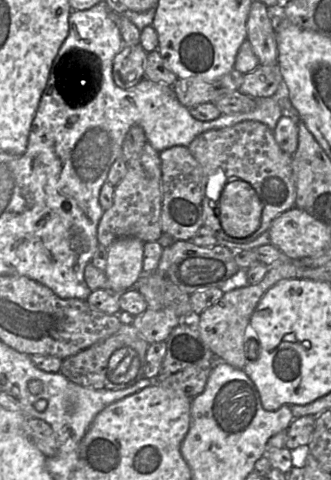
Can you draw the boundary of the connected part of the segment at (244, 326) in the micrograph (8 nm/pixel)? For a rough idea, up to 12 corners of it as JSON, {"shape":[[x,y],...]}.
{"shape":[[270,266],[259,283],[226,292],[197,317],[218,361],[244,369],[249,323],[269,288],[299,267]]}

